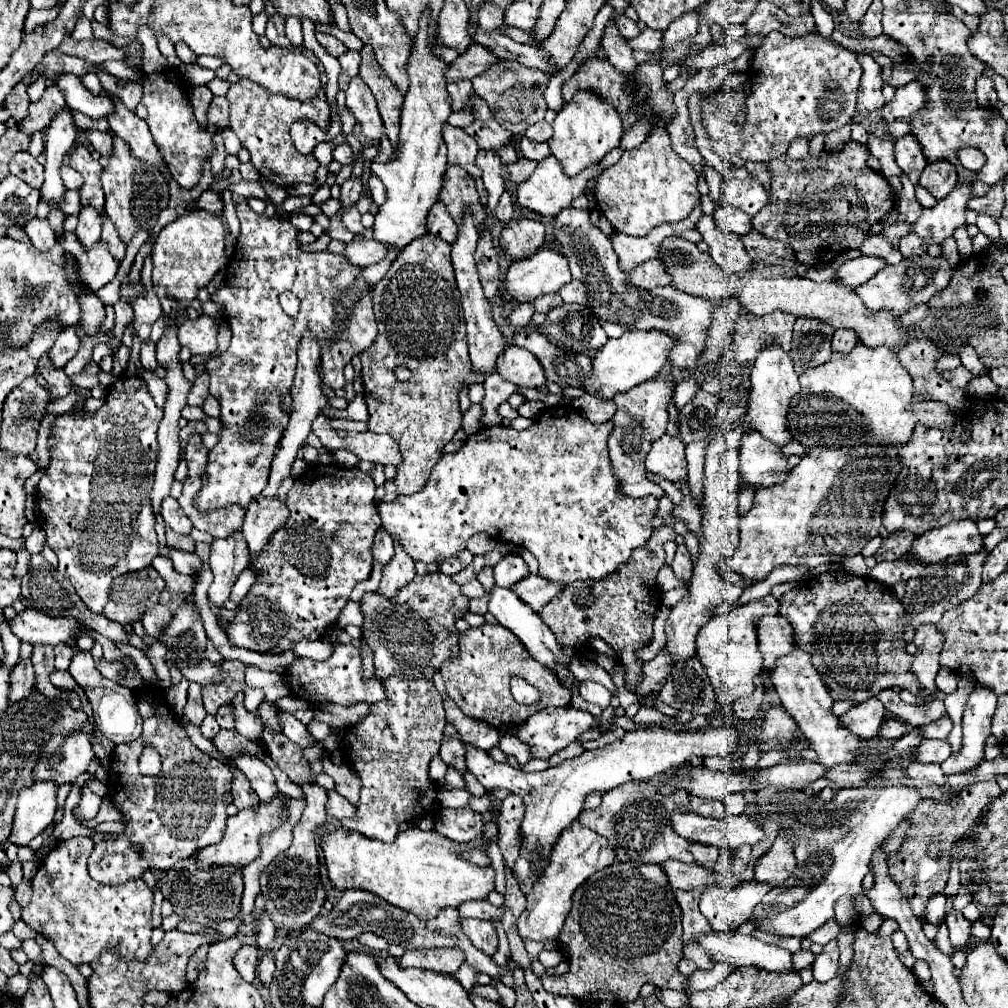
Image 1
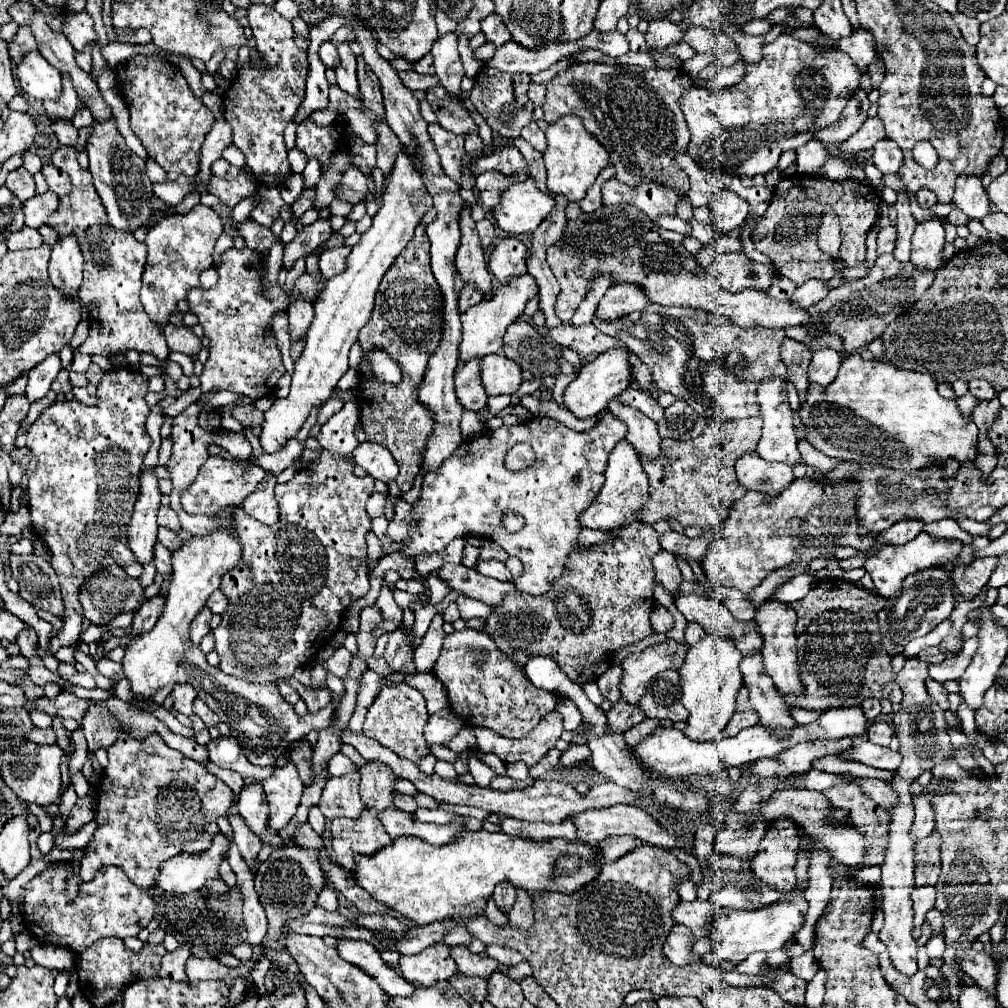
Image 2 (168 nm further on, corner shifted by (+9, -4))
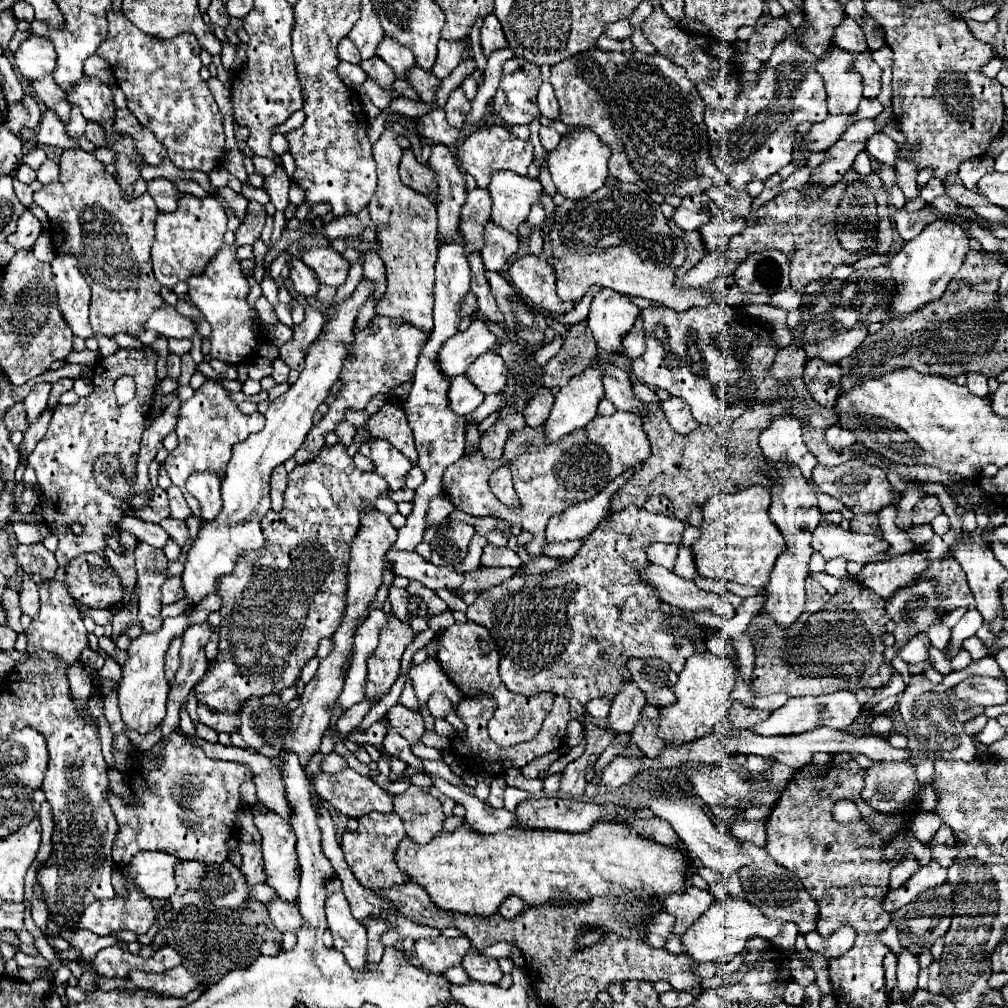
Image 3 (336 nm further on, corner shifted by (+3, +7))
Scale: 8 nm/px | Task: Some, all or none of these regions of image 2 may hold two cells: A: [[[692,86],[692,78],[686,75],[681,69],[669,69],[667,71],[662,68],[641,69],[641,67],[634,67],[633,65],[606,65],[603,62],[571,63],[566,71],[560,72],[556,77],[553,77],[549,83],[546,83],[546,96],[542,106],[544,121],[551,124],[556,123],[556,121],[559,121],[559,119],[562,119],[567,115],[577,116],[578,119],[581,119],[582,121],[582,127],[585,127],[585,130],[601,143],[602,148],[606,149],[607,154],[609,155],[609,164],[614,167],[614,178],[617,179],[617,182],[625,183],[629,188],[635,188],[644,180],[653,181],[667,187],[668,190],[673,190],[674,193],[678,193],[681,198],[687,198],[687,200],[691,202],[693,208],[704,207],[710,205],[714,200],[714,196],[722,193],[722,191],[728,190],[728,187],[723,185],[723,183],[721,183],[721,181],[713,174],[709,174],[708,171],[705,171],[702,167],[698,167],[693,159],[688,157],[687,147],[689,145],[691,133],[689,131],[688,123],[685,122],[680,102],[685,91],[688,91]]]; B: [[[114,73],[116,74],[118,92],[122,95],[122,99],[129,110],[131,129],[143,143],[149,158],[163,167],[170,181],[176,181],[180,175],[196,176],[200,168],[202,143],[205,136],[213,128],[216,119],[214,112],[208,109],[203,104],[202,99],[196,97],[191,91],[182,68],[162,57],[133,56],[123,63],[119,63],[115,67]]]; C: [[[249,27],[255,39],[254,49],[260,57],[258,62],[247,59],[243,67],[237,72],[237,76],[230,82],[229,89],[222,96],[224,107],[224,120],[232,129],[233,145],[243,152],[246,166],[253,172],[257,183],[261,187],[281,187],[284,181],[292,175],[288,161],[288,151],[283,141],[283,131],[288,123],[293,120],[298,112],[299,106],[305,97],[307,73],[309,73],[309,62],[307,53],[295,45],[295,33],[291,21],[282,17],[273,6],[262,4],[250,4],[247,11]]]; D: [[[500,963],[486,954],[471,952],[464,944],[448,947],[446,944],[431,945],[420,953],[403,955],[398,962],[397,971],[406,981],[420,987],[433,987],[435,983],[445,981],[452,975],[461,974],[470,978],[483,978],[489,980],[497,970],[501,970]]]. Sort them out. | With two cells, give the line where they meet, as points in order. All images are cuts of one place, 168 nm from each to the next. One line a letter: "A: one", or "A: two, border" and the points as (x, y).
A: two, border (686, 152), (681, 151), (675, 157), (675, 161), (688, 176), (687, 197)
B: one
C: one
D: two, border (450, 947), (449, 953), (454, 960), (458, 973)

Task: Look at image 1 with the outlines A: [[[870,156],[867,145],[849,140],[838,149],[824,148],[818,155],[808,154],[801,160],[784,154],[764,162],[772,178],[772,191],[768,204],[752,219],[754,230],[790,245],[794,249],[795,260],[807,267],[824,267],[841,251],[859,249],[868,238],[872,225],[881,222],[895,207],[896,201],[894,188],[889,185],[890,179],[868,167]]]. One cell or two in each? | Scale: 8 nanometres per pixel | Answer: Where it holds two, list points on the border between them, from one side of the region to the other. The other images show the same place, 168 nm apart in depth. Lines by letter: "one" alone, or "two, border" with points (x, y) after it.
A: one

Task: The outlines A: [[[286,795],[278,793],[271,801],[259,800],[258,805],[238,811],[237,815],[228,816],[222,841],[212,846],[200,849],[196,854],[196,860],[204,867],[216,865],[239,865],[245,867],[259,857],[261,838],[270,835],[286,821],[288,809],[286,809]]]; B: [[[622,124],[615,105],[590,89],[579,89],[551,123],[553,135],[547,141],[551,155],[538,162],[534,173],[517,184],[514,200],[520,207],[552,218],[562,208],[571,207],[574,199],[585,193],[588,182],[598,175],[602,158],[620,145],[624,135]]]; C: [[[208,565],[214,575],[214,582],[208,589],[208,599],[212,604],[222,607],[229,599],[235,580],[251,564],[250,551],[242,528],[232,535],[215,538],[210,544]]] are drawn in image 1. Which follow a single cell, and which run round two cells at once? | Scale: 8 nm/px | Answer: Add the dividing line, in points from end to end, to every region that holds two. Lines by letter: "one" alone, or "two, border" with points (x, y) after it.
A: one
B: two, border (551, 153), (563, 170), (570, 175), (576, 174), (592, 162), (599, 162)
C: one

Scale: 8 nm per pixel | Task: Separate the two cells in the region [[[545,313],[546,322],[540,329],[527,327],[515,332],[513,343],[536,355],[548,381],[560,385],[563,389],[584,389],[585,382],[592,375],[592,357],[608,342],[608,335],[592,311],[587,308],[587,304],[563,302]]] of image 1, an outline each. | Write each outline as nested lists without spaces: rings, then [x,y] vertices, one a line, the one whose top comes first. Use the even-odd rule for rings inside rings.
[[[560,304],[546,313],[546,322],[540,327],[548,341],[563,351],[594,356],[595,352],[608,342],[608,335],[598,319],[587,308],[587,304]]]
[[[527,327],[514,333],[513,343],[536,355],[548,381],[561,388],[585,388],[592,375],[592,357],[582,353],[571,353],[551,344],[541,329]]]

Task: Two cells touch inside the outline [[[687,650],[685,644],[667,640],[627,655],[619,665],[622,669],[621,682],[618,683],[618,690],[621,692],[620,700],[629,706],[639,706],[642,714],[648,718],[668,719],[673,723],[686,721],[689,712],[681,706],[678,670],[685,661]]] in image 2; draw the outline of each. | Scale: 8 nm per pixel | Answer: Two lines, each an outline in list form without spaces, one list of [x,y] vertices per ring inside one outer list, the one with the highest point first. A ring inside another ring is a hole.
[[[667,640],[627,655],[619,665],[622,669],[621,682],[618,683],[620,700],[629,706],[638,706],[651,678],[668,669],[678,671],[687,650],[685,644]]]
[[[668,669],[653,676],[638,706],[648,718],[686,721],[689,712],[681,706],[679,672]]]

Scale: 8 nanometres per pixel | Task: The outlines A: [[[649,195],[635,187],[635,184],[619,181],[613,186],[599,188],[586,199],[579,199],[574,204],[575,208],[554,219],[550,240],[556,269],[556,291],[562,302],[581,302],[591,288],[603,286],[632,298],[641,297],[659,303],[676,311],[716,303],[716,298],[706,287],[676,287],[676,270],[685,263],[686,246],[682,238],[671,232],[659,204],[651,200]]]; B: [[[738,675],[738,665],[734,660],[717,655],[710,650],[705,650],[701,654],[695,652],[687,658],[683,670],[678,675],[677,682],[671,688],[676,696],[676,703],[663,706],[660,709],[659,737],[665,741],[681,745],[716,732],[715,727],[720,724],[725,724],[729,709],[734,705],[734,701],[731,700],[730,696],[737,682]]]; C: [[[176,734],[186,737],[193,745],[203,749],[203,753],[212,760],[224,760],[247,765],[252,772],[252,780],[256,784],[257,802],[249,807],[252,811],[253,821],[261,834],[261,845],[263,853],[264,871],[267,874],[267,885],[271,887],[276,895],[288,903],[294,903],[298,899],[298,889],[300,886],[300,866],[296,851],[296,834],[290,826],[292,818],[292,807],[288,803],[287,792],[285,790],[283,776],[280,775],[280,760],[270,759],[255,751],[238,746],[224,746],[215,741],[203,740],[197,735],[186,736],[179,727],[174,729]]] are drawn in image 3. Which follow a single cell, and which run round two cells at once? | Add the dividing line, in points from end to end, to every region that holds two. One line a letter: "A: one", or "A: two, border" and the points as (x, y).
A: one
B: one
C: two, border (258, 802), (264, 803), (289, 821)

